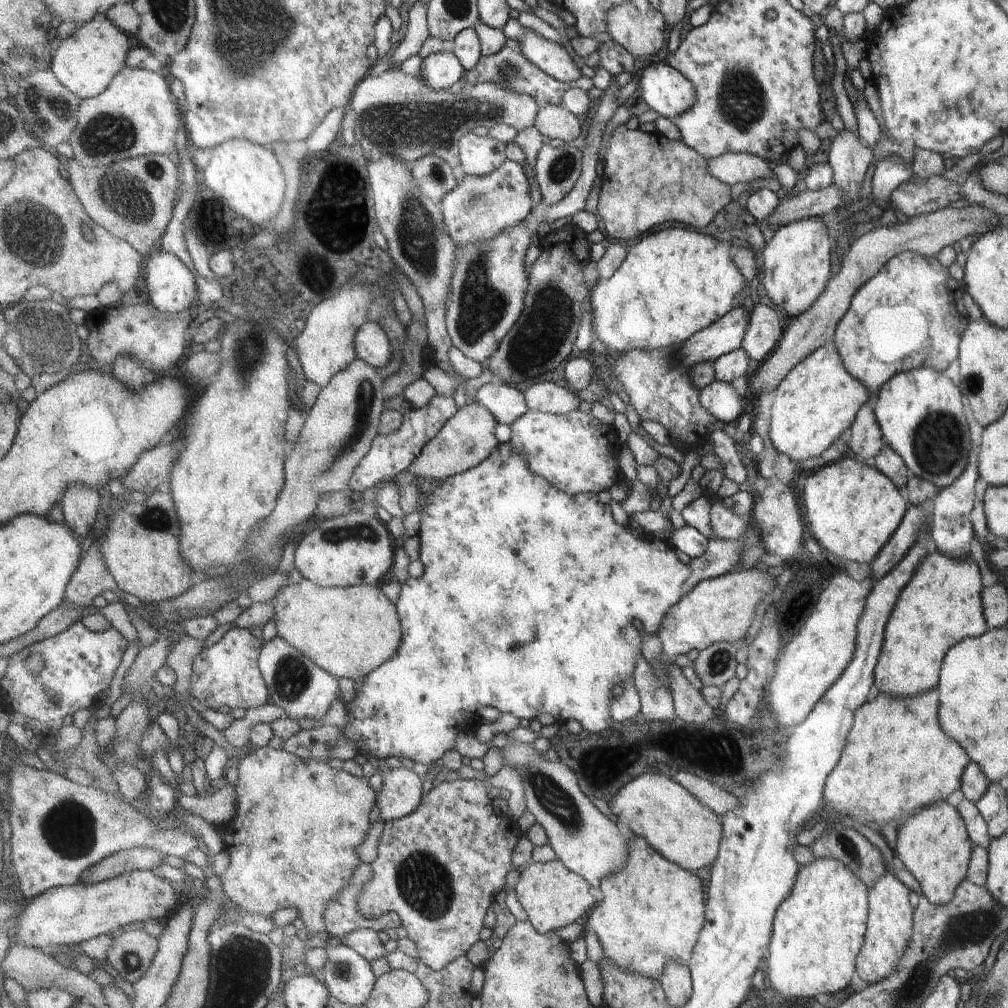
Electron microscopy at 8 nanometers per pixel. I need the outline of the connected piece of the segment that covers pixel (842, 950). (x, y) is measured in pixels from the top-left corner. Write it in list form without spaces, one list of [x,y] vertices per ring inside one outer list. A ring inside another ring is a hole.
[[[815,858],[810,864],[800,865],[790,896],[774,914],[766,960],[767,984],[795,1001],[848,987],[866,934],[868,896],[866,884],[840,860]]]

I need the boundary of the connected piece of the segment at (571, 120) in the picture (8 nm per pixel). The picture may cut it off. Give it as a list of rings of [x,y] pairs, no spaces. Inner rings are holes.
[[[559,105],[542,107],[535,127],[544,134],[545,138],[561,139],[565,143],[574,142],[584,134],[580,118]]]

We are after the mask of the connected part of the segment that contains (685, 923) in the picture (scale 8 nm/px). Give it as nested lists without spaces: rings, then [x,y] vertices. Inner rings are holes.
[[[628,833],[630,836],[630,864],[626,870],[608,876],[601,885],[604,895],[602,902],[588,920],[589,928],[599,937],[602,950],[623,968],[644,973],[660,979],[666,971],[668,960],[676,958],[689,966],[692,952],[700,940],[704,924],[704,894],[702,882],[688,869],[682,868],[659,850],[656,850],[644,836]]]

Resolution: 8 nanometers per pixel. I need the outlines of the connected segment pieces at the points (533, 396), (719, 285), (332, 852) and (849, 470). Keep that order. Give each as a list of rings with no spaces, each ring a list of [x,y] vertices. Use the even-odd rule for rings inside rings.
[[[540,382],[525,392],[529,409],[554,415],[566,415],[581,410],[580,396],[570,388],[554,382]]]
[[[670,228],[664,232],[656,232],[650,236],[646,236],[639,244],[628,248],[629,256],[620,268],[620,271],[611,279],[599,280],[594,289],[591,291],[591,302],[594,308],[593,314],[595,315],[595,330],[597,338],[608,345],[608,348],[624,354],[635,349],[662,349],[663,347],[676,347],[683,346],[688,340],[692,339],[696,332],[707,328],[709,325],[716,323],[716,320],[722,318],[731,312],[734,306],[734,298],[738,296],[738,292],[742,292],[742,288],[746,286],[740,270],[736,268],[736,264],[730,258],[730,244],[706,234],[700,234],[696,230],[688,230],[688,228]]]
[[[272,746],[258,748],[257,751],[251,753],[247,759],[240,763],[236,763],[239,768],[241,777],[240,783],[237,785],[238,794],[238,813],[237,818],[232,820],[228,825],[222,825],[219,834],[224,840],[225,850],[230,866],[225,874],[221,874],[223,886],[228,897],[232,900],[235,907],[240,907],[244,911],[250,912],[254,915],[264,916],[265,918],[274,921],[274,914],[282,908],[296,908],[300,912],[300,918],[306,922],[310,936],[317,933],[328,932],[327,921],[325,920],[325,913],[328,906],[336,901],[339,895],[346,889],[353,880],[356,870],[363,864],[362,860],[356,854],[355,848],[358,848],[366,840],[368,832],[372,830],[372,812],[376,808],[376,803],[379,800],[379,794],[368,777],[354,776],[346,770],[335,770],[327,763],[320,763],[310,759],[304,759],[300,756],[290,753],[286,749],[274,750]]]
[[[845,458],[825,464],[806,480],[804,484],[804,508],[810,522],[810,530],[823,550],[827,550],[845,560],[871,564],[880,549],[890,540],[906,514],[907,499],[892,480],[882,472],[866,464],[858,464],[856,458]]]

